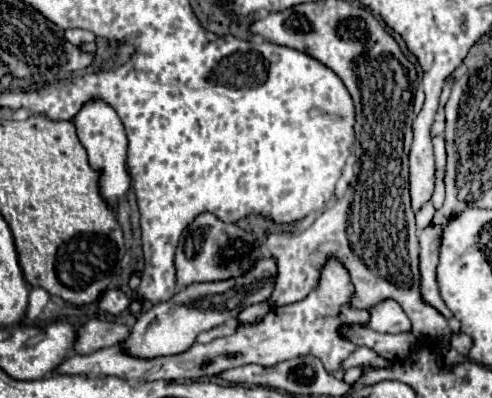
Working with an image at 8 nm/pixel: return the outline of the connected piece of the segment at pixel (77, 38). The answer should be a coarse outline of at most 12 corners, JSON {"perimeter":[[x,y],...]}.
{"perimeter":[[83,28],[65,30],[65,38],[75,44],[89,44],[95,34]]}

